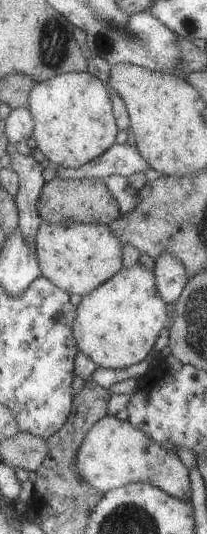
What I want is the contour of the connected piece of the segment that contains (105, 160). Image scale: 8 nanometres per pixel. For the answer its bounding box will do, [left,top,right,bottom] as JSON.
[54,142,149,179]

